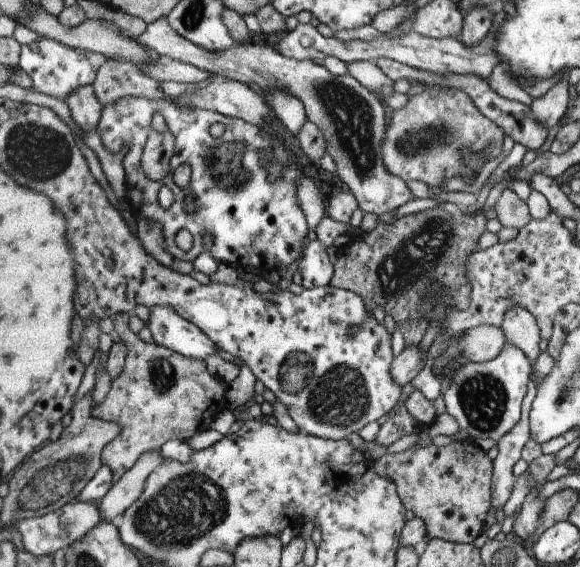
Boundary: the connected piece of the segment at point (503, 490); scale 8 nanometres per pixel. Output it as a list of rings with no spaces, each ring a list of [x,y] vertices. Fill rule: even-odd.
[[[531,371],[525,397],[521,401],[521,419],[519,423],[515,423],[513,431],[505,433],[505,437],[497,441],[497,457],[491,463],[491,511],[503,509],[505,501],[511,495],[511,489],[515,483],[511,469],[521,459],[521,451],[525,443],[531,439],[529,411],[531,411],[531,401],[535,399],[535,393],[537,393],[537,383],[533,381],[533,371]]]

